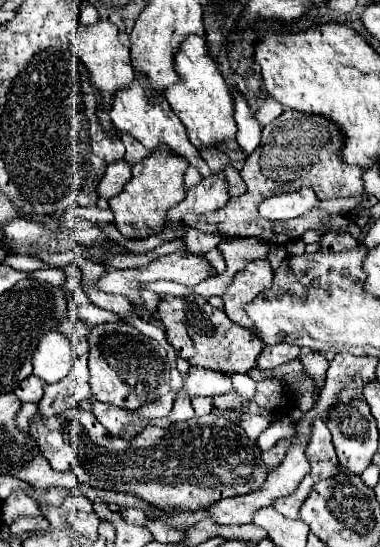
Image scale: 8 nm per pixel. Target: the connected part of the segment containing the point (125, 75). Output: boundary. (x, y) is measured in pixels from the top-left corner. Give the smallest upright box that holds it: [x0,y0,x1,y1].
[72,18,134,130]

